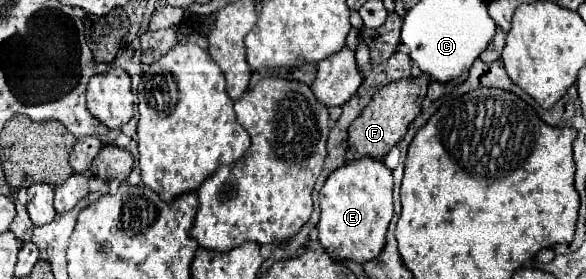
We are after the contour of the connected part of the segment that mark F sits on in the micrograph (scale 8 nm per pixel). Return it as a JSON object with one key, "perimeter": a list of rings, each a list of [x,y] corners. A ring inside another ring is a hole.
{"perimeter":[[[420,75],[420,77],[394,81],[382,89],[378,89],[374,93],[372,101],[362,111],[362,115],[348,129],[348,145],[350,145],[350,151],[354,153],[354,159],[362,159],[362,157],[384,159],[388,155],[388,151],[394,145],[398,145],[398,141],[402,141],[402,137],[408,131],[408,125],[420,115],[428,85],[430,85],[430,77]]]}

